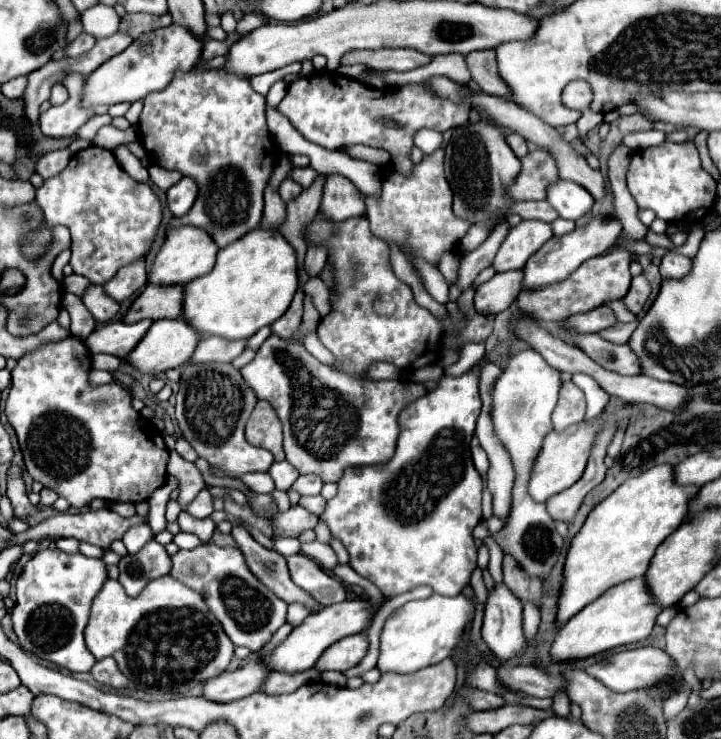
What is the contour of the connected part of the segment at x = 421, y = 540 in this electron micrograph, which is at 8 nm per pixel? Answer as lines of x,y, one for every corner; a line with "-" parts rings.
479,364
463,376
443,376
439,386
423,398
407,406
401,416
401,434
395,456
385,464
347,468
339,480
339,492
327,502
321,520
329,526
351,556
351,568
371,580
385,598
409,592
415,586
431,586
435,594
457,596
469,584
471,572
477,566
477,548
473,544
473,528
481,520
481,490
483,480
473,466
469,444
475,420
481,412
479,398

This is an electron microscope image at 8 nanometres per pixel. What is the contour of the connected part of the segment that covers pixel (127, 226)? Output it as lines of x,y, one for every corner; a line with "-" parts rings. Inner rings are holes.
89,146
89,148
73,154
73,158
71,158
67,170
63,170
63,174
45,180
43,186
37,188
35,202
45,216
43,218
45,228
23,234
23,240
21,240
21,246
25,246
23,256
27,260
39,260
43,254
47,254
53,244
53,228
59,226
57,222
63,222
63,226
67,226
71,230
69,264
75,274
87,276
87,280
91,280
91,284
107,284
121,266
145,256
153,242
153,236
161,224
161,202
159,202
157,194
153,196
151,186
129,178
129,174
125,170
121,170
113,152
99,148
99,146

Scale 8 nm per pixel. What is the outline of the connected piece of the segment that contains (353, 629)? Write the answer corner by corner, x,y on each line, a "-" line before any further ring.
347,600
341,604
331,604
325,606
323,610
309,614
301,626
295,626
293,632
265,658
261,658
261,662
267,666
269,672
285,672
285,674
297,674
297,672
305,672
309,668
315,666
317,658
337,640
351,636
351,634
359,634
369,620
373,618
373,606
367,600

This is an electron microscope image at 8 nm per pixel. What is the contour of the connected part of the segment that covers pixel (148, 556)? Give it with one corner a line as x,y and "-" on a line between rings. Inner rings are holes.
155,538
147,542
137,554
127,554
119,562
119,582
129,596
137,596
147,582
169,574
171,558
163,544

